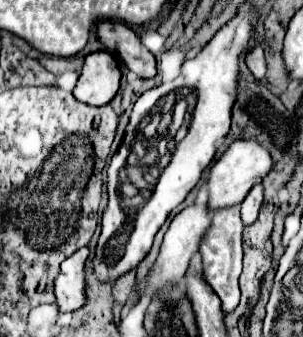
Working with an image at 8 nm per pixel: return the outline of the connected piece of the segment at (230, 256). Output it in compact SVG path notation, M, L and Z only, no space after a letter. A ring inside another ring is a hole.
M239 204L229 208L219 208L213 212L213 224L201 240L201 256L205 266L205 282L215 290L215 294L223 302L223 312L233 312L239 304L239 274L241 274L241 234L243 234L243 220L239 214Z

